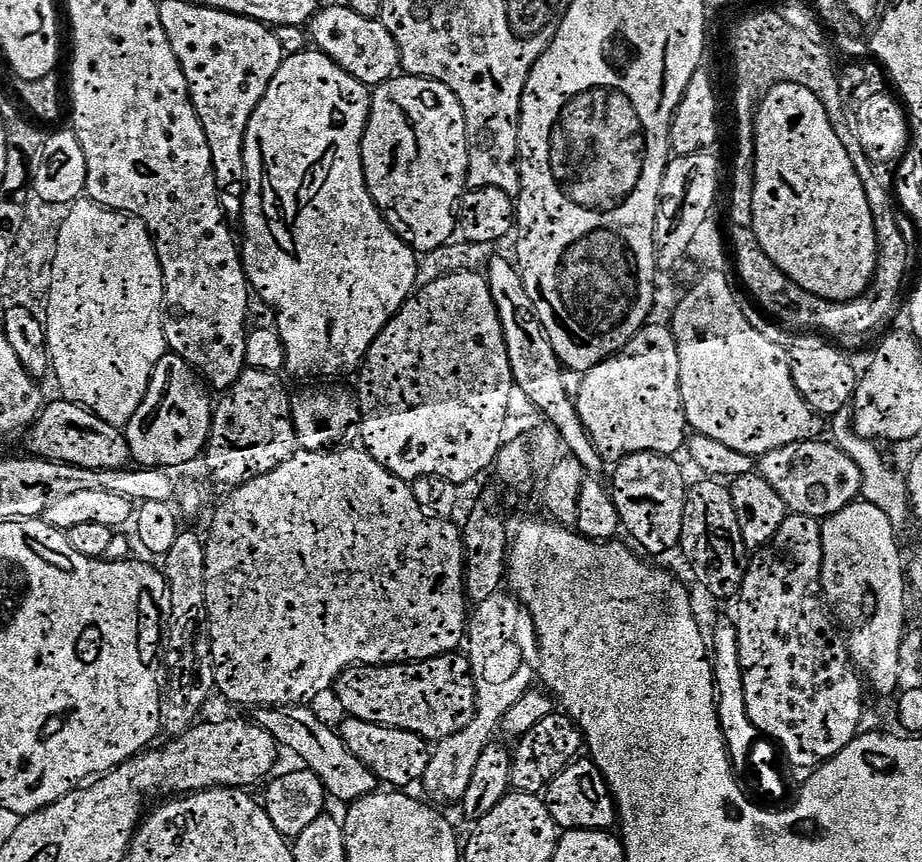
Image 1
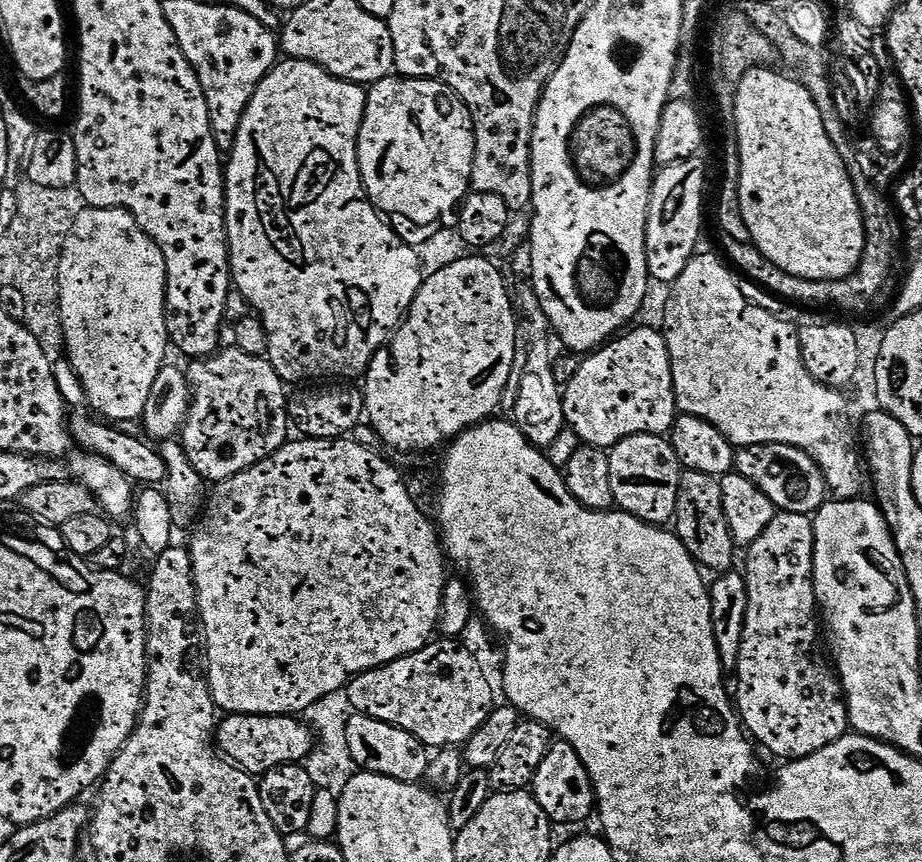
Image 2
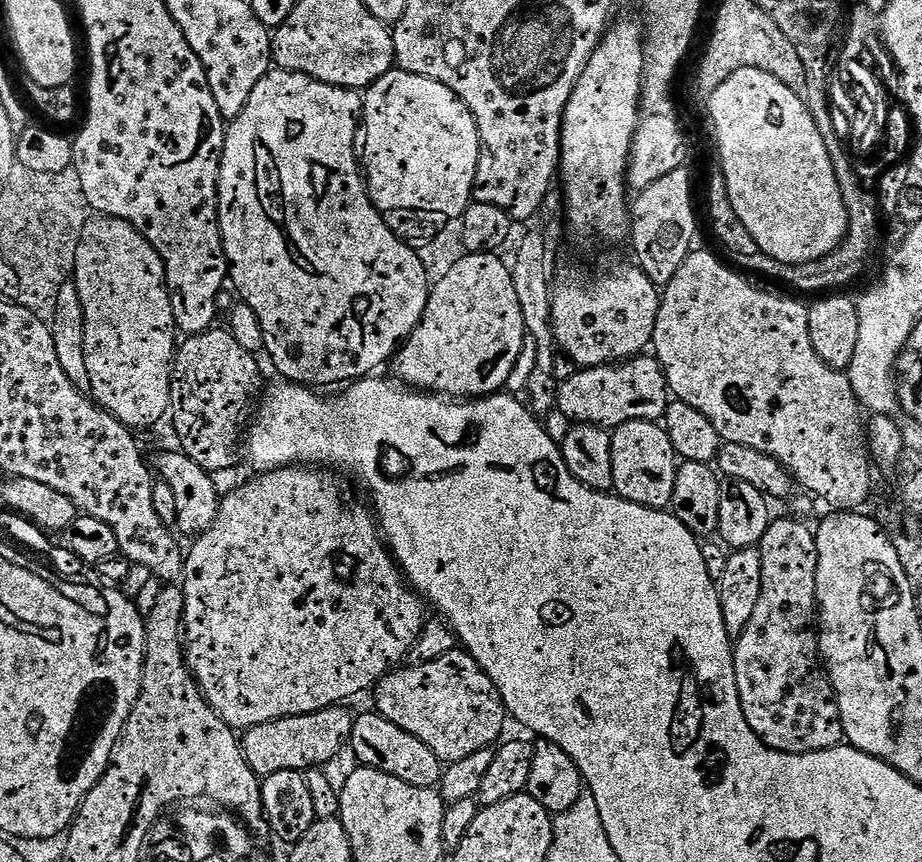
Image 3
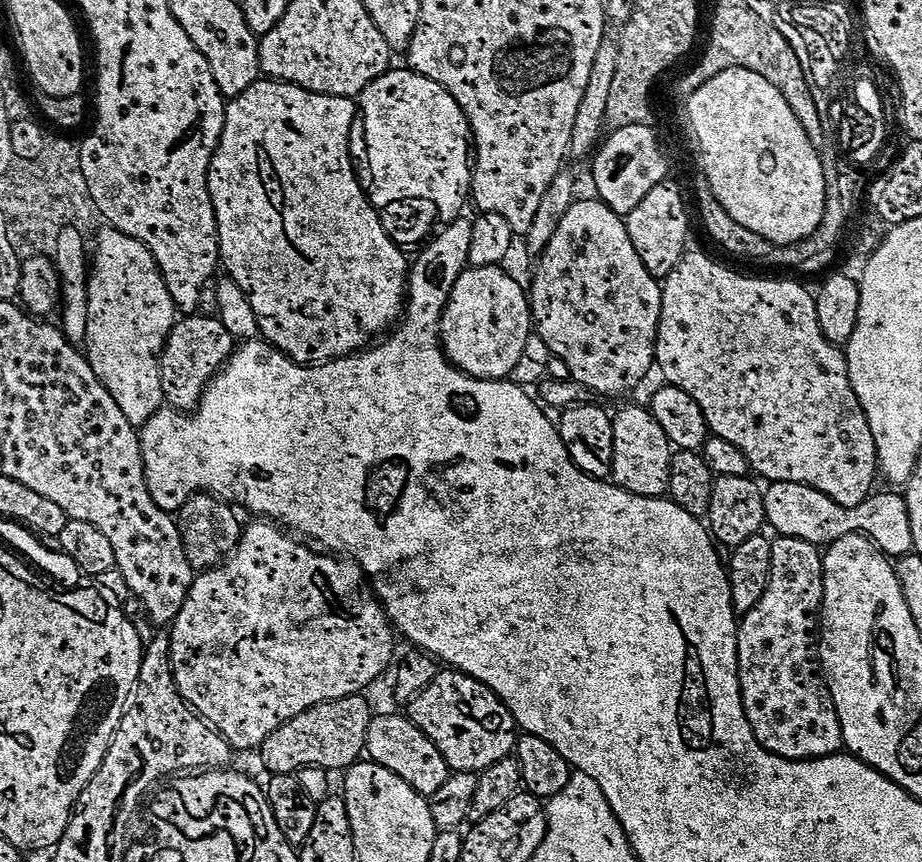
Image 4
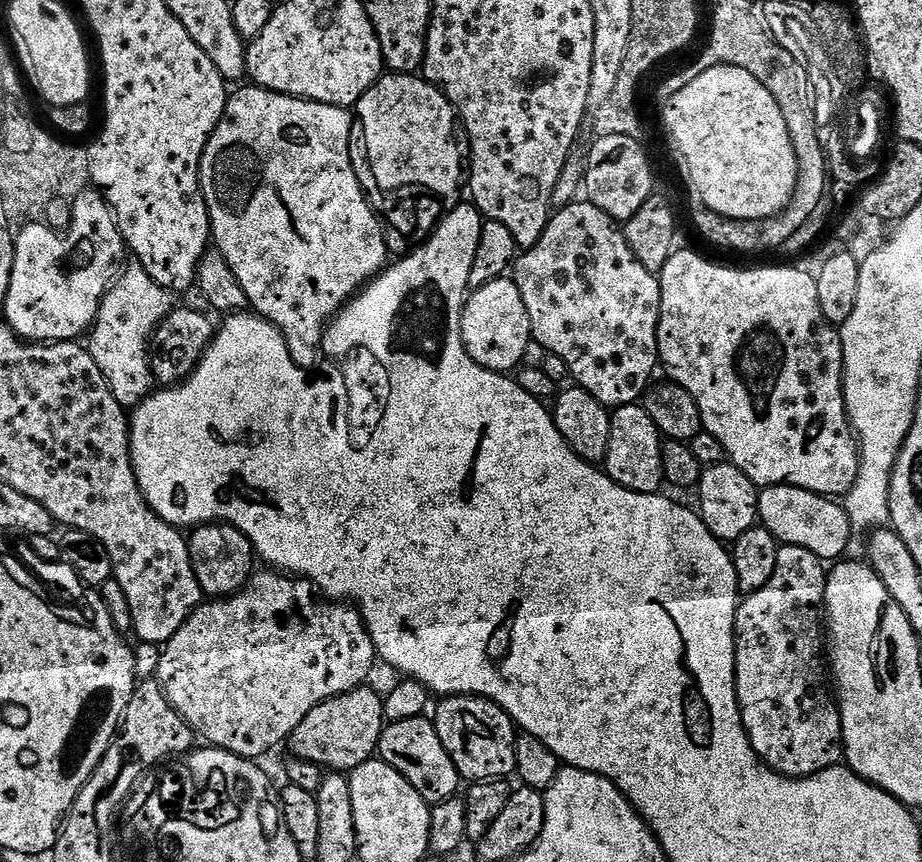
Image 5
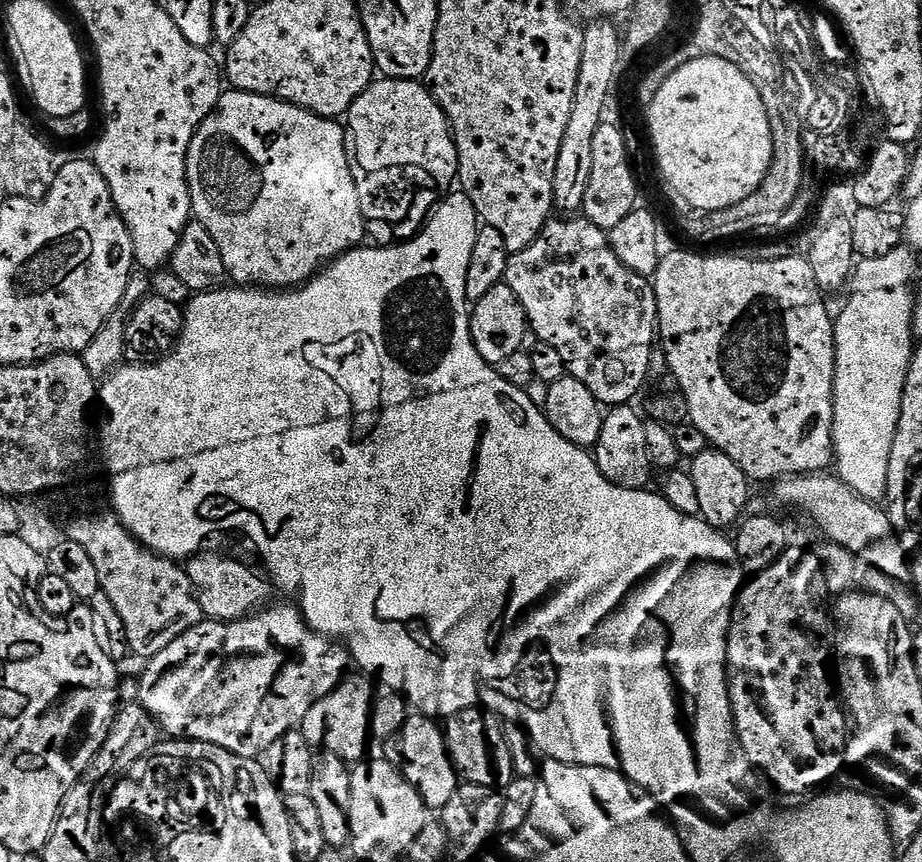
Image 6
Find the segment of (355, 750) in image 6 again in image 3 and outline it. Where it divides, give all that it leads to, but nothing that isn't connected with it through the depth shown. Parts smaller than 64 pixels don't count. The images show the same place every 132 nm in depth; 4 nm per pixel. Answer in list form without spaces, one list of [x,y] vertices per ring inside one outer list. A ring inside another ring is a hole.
[[[333,706],[310,714],[302,714],[301,716],[283,716],[253,728],[243,729],[242,735],[239,737],[240,749],[244,752],[244,757],[250,766],[250,770],[254,770],[257,776],[265,778],[272,774],[277,774],[279,771],[303,773],[305,770],[316,770],[321,766],[328,766],[324,764],[330,763],[343,748],[345,751],[352,739],[354,716],[353,713],[348,713],[344,708],[347,707]]]

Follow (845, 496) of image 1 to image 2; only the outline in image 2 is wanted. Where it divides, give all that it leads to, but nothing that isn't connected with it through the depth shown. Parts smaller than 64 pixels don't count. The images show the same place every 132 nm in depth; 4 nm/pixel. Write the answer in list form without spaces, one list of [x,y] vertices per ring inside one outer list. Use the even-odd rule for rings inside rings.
[[[745,444],[735,453],[735,472],[770,498],[781,512],[812,516],[829,499],[828,483],[816,460],[802,449],[785,444]]]

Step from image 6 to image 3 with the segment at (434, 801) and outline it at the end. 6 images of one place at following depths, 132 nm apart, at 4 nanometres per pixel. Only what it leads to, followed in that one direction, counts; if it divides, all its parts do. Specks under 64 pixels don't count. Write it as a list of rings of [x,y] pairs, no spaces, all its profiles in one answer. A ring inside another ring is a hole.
[[[375,710],[357,715],[352,721],[352,739],[350,752],[360,759],[359,763],[365,768],[373,768],[379,772],[390,774],[394,778],[402,778],[410,786],[419,788],[436,788],[440,783],[442,761],[414,734],[406,734],[402,726],[394,726],[386,717]]]

